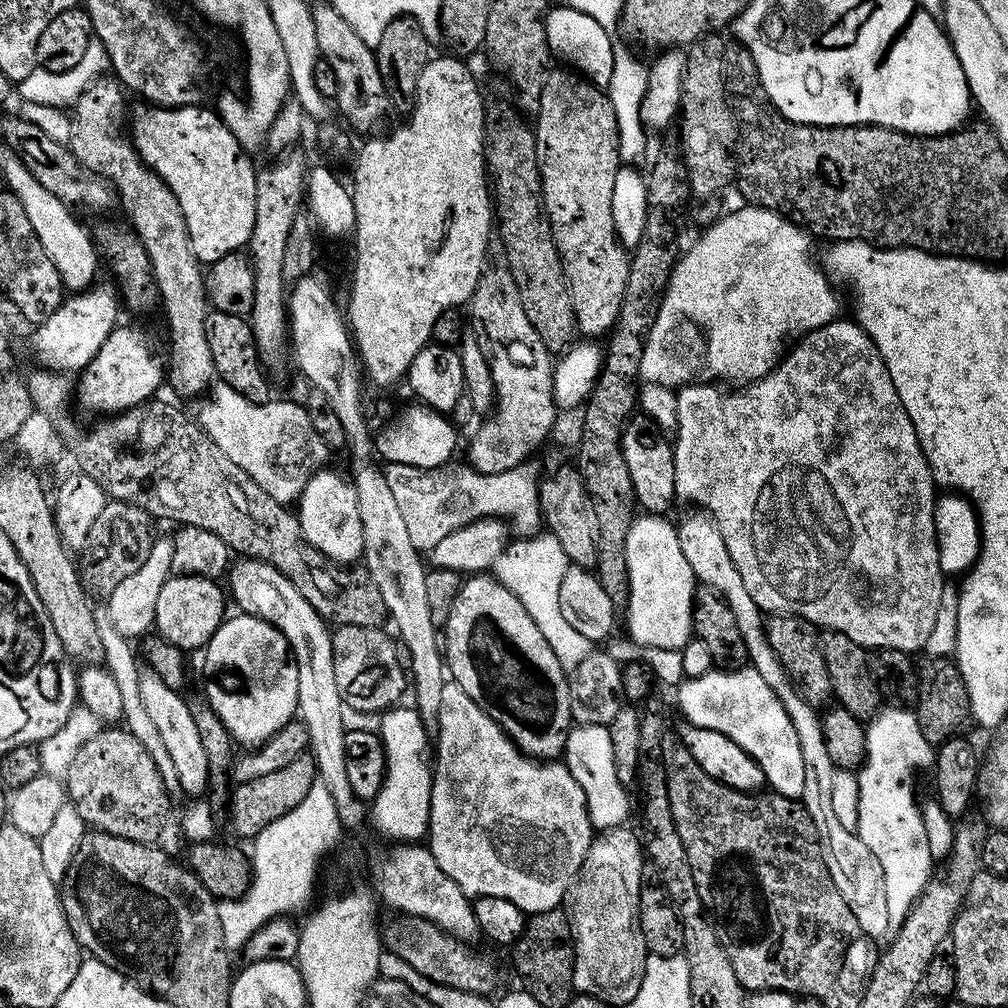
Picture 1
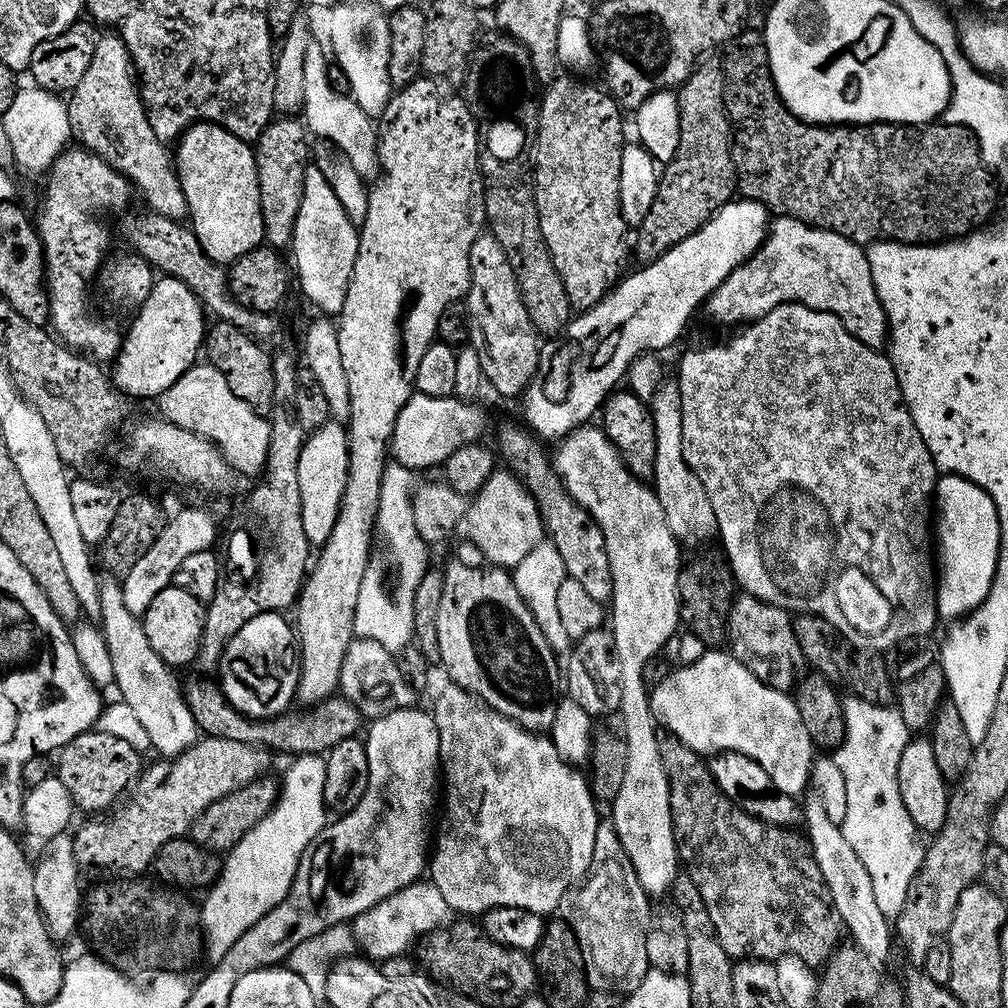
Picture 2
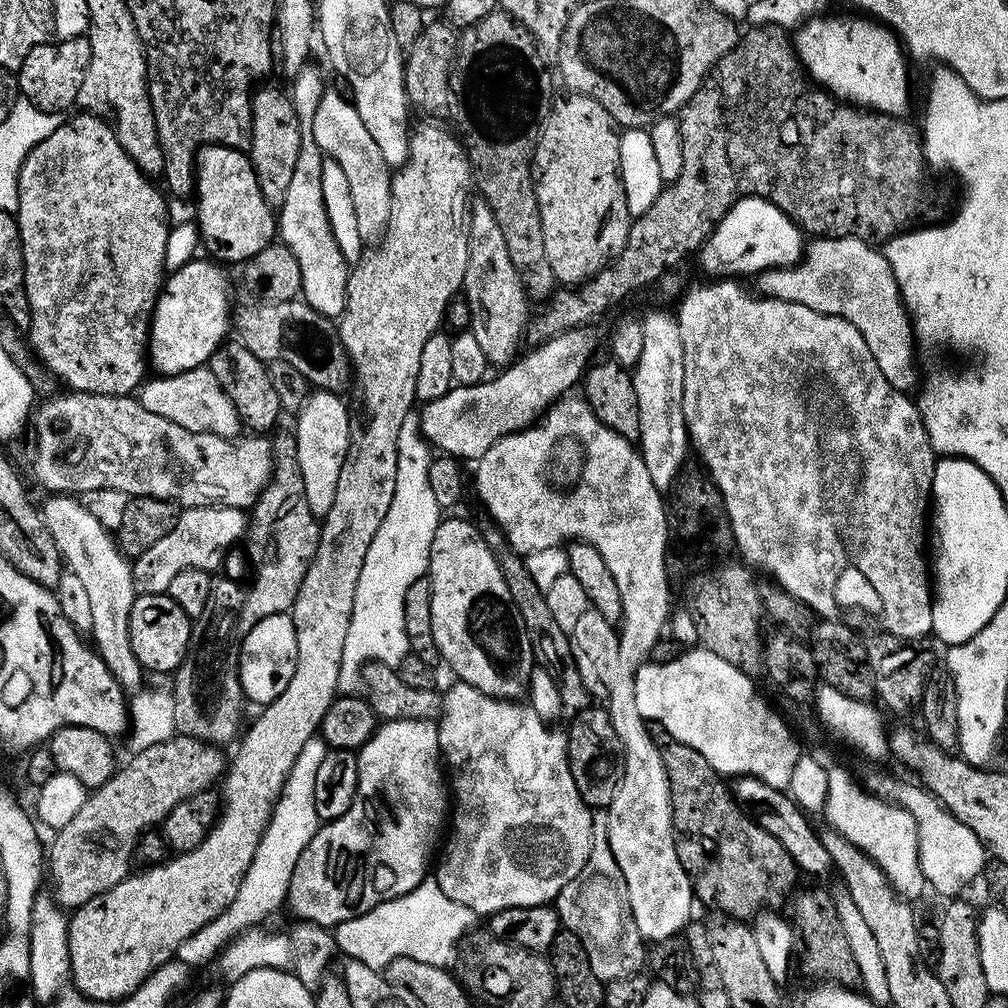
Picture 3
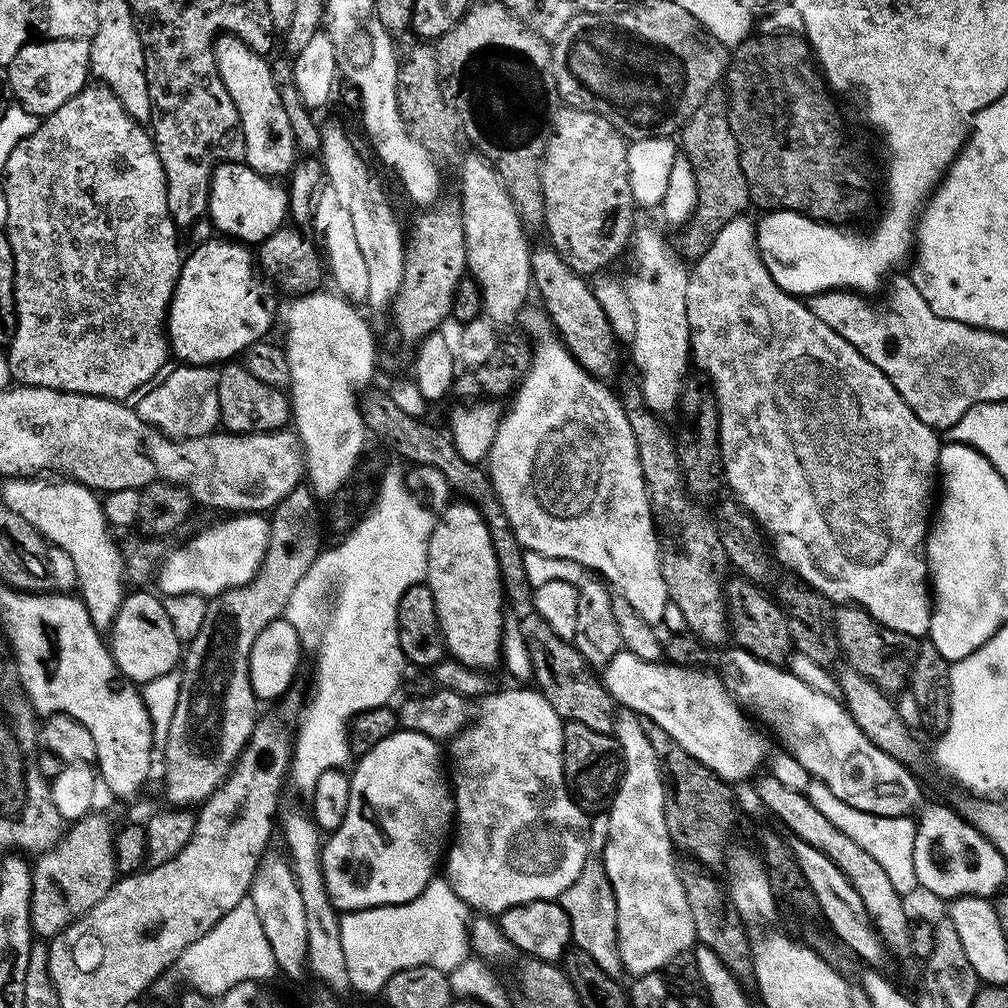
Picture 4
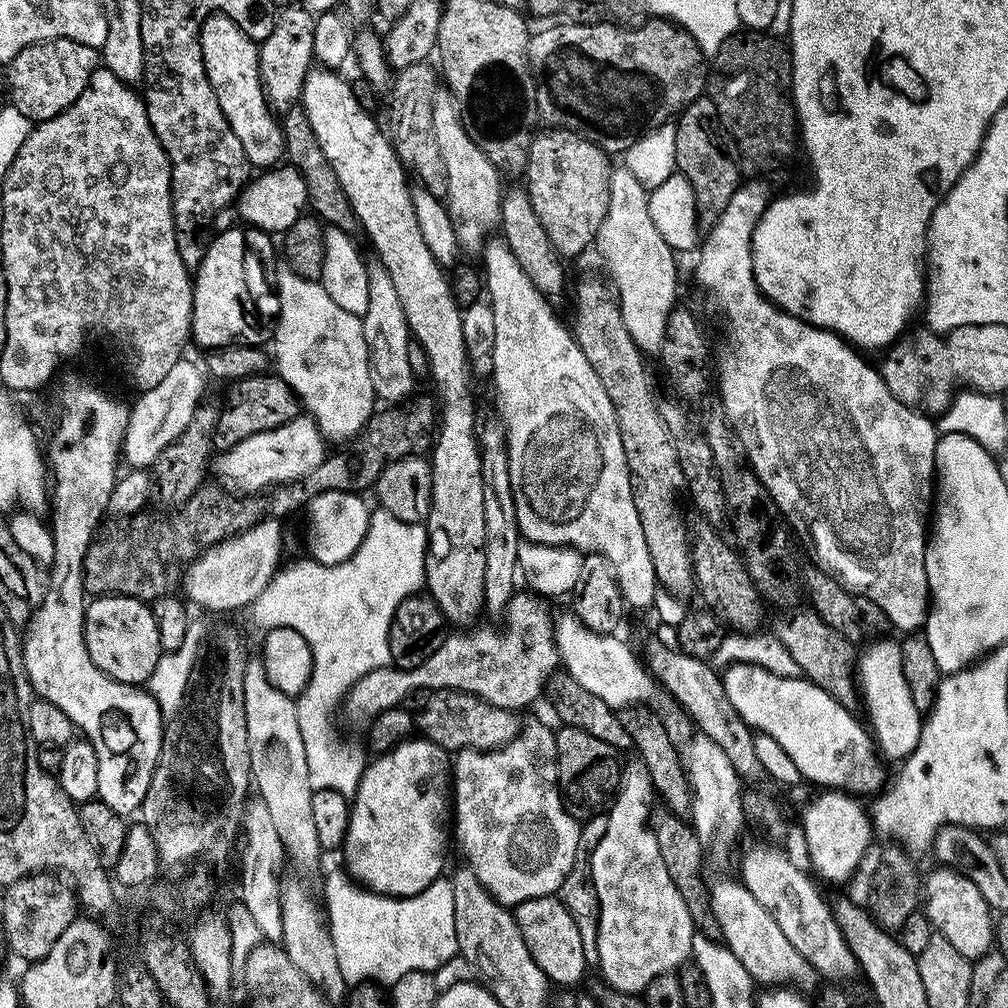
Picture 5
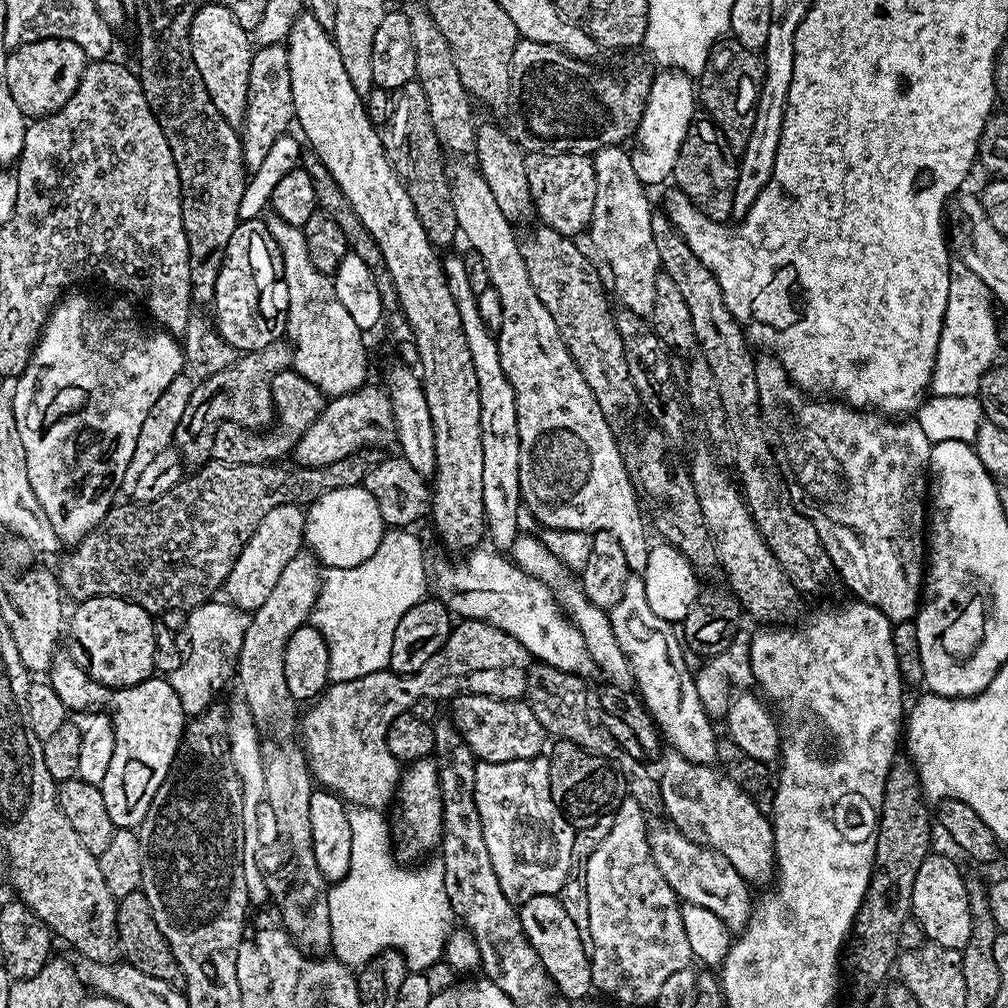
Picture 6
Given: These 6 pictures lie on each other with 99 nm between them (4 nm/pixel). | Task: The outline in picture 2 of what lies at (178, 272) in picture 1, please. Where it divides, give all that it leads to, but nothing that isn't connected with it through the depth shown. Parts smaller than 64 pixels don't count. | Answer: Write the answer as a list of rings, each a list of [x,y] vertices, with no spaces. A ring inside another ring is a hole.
[[[104,35],[96,41],[94,58],[90,58],[90,67],[87,68],[86,74],[82,74],[82,82],[78,82],[78,86],[72,89],[66,100],[72,131],[71,139],[87,152],[102,158],[115,172],[125,176],[129,185],[135,191],[136,188],[140,191],[141,198],[145,200],[143,203],[149,209],[173,218],[187,217],[186,194],[182,194],[173,153],[160,141],[158,134],[154,134],[154,126],[150,126],[140,97],[140,85],[132,66],[132,59],[128,57],[128,51],[120,36]]]

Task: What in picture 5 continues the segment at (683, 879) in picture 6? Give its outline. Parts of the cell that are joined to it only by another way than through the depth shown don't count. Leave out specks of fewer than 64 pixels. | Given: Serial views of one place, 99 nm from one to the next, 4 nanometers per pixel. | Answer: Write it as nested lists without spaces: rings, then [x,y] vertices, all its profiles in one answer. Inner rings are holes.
[[[739,879],[711,881],[708,902],[712,917],[716,919],[719,935],[728,949],[746,966],[746,970],[752,976],[757,985],[764,986],[804,986],[800,984],[812,984],[818,980],[818,973],[786,942],[786,934],[782,934],[778,922],[770,918],[770,910],[746,890],[746,886]]]

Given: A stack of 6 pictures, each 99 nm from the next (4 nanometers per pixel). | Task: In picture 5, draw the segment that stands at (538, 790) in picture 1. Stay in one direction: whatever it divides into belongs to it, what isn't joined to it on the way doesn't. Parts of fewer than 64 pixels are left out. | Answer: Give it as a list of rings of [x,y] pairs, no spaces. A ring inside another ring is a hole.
[[[525,723],[521,727],[518,735],[506,746],[492,748],[489,752],[480,752],[477,748],[466,748],[457,751],[454,756],[454,767],[450,772],[454,781],[454,840],[464,847],[464,852],[468,855],[467,867],[478,874],[478,878],[483,882],[492,897],[498,903],[505,906],[515,906],[526,902],[530,898],[542,898],[559,893],[562,882],[570,874],[570,870],[576,861],[576,854],[580,851],[580,830],[581,825],[564,807],[564,798],[560,795],[560,783],[558,782],[558,770],[556,769],[556,733],[544,724]]]

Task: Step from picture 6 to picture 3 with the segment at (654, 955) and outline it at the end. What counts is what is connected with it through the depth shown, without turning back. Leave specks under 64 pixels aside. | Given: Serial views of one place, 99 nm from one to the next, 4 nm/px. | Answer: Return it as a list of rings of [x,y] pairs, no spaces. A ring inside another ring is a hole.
[[[616,690],[606,700],[610,722],[624,747],[624,777],[614,794],[614,802],[606,809],[608,813],[608,845],[618,862],[620,876],[630,902],[634,922],[645,941],[655,942],[681,935],[687,929],[692,916],[694,893],[692,883],[678,858],[676,833],[672,830],[672,795],[668,789],[666,770],[658,746],[648,733],[648,724],[636,705],[636,695],[631,690]]]

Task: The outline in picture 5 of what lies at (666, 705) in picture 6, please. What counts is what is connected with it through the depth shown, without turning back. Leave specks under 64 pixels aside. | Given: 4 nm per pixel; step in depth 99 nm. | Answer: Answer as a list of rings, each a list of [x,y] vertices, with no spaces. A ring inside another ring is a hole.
[[[699,732],[693,735],[678,748],[692,790],[690,822],[707,863],[711,867],[726,868],[732,860],[734,846],[747,825],[741,798],[744,784],[724,750],[714,740]]]

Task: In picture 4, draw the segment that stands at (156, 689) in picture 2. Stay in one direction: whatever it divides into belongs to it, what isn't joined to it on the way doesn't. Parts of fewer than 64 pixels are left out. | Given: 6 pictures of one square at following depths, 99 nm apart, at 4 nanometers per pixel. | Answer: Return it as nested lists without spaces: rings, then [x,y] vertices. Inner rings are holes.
[[[8,478],[3,484],[2,498],[8,509],[17,512],[30,526],[36,528],[49,545],[66,550],[66,554],[70,554],[76,571],[78,595],[90,614],[90,622],[98,630],[111,629],[112,619],[126,595],[126,587],[124,588],[126,573],[121,549],[108,537],[110,528],[105,521],[104,510],[97,493],[86,485],[77,484],[76,481],[67,478]]]

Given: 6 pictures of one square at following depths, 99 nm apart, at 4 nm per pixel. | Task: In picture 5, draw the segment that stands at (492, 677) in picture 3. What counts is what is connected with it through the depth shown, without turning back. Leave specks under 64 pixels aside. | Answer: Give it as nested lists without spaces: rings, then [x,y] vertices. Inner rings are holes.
[[[316,66],[309,71],[300,92],[300,100],[310,120],[311,129],[322,148],[323,154],[334,168],[346,198],[352,203],[353,214],[359,220],[359,227],[372,239],[379,263],[390,274],[394,290],[402,302],[406,314],[408,331],[411,339],[420,344],[427,360],[427,375],[432,375],[436,383],[435,403],[438,405],[438,427],[435,429],[434,443],[430,449],[432,465],[432,505],[426,521],[428,547],[425,554],[426,590],[438,602],[445,621],[452,626],[468,626],[484,608],[484,583],[486,582],[486,518],[482,514],[482,462],[478,443],[478,420],[476,424],[476,400],[472,397],[472,368],[463,342],[461,316],[462,309],[457,304],[449,277],[445,269],[430,252],[422,238],[421,227],[412,201],[413,189],[408,189],[409,177],[406,169],[396,157],[392,141],[380,133],[376,125],[376,116],[358,106],[354,98],[351,83],[340,77],[339,71],[328,67]]]

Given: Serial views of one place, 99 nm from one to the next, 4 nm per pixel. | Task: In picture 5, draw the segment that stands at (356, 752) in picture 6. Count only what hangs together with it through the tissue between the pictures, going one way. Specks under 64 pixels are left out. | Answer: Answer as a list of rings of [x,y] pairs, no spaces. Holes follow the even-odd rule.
[[[524,590],[517,591],[508,604],[508,611],[502,620],[504,629],[501,632],[496,628],[476,628],[477,626],[469,627],[467,630],[456,630],[453,631],[456,632],[453,636],[452,633],[445,635],[442,646],[438,646],[438,650],[434,650],[434,654],[430,654],[430,658],[426,658],[426,662],[418,666],[413,668],[387,666],[366,674],[349,689],[342,701],[342,708],[343,710],[345,708],[349,722],[367,726],[374,717],[382,714],[382,710],[403,705],[404,699],[419,688],[470,692],[494,706],[509,710],[521,710],[520,708],[526,707],[527,704],[534,703],[539,696],[545,695],[547,682],[558,668],[554,620],[551,615],[548,617],[547,610],[539,603],[541,601],[535,595]]]

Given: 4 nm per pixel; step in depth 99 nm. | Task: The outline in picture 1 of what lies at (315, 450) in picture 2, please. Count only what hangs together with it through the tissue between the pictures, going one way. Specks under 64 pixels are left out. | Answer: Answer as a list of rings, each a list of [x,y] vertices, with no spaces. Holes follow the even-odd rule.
[[[317,470],[304,482],[304,493],[298,501],[298,515],[306,542],[323,554],[325,561],[352,564],[364,554],[364,527],[358,510],[355,487],[336,472]]]

